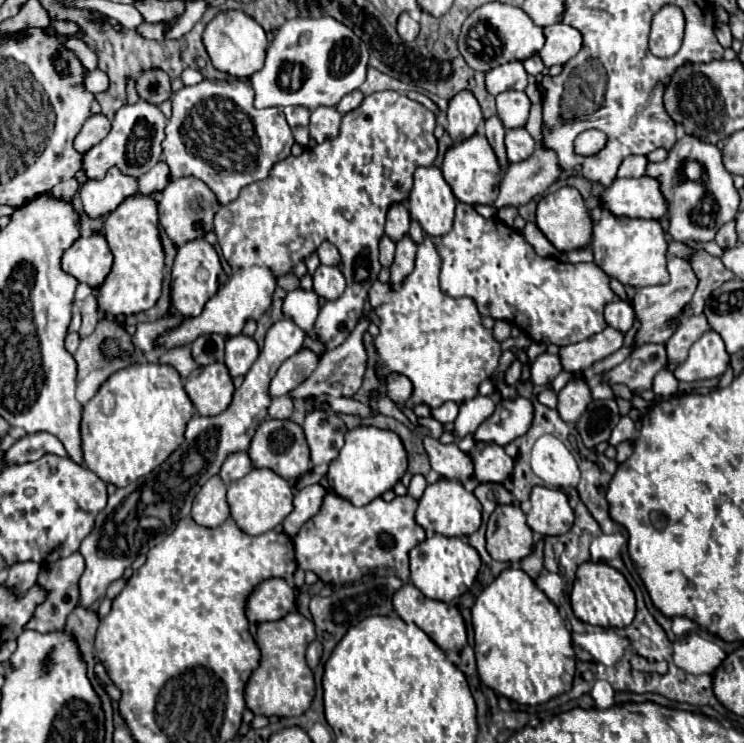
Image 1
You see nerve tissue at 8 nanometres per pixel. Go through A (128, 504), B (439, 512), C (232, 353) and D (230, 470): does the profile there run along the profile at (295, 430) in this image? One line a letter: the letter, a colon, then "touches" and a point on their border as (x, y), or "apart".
A: touches (254, 432)
B: apart
C: apart
D: touches (250, 458)

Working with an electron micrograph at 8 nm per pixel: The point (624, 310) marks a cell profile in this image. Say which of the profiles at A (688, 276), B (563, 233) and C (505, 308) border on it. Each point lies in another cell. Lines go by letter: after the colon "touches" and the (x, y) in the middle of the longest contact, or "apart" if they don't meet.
A: touches (632, 309)
B: apart
C: touches (603, 312)

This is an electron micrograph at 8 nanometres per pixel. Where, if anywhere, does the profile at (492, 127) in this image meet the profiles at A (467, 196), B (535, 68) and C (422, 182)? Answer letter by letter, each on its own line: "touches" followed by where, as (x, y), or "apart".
A: touches (493, 150)
B: apart
C: apart

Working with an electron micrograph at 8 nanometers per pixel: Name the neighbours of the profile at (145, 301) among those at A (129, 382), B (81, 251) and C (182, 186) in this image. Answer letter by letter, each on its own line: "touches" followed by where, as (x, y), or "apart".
A: apart
B: touches (112, 260)
C: touches (157, 215)

